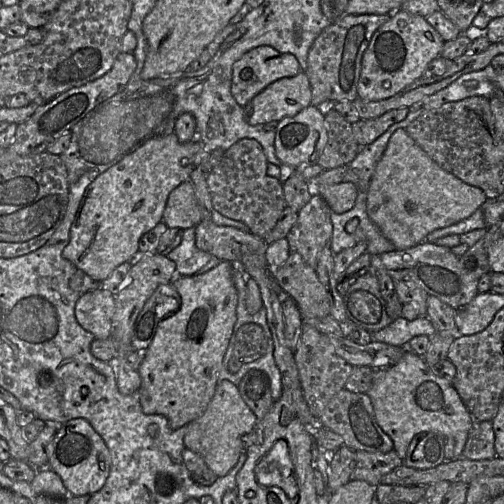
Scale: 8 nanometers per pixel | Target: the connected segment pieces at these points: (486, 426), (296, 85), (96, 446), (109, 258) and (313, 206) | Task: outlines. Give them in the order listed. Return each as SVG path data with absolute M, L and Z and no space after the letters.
M473 421L473 428L463 449L462 457L469 460L492 459L496 456L492 421Z
M304 71L279 79L258 93L245 107L245 120L252 126L279 122L311 105L312 90Z
M76 418L63 423L50 445L49 466L56 472L72 496L92 495L105 485L111 469L111 454L102 437L91 424L83 418Z
M174 132L165 137L157 136L98 175L87 187L79 203L71 224L69 242L62 251L63 258L99 282L108 278L120 264L135 260L141 254L138 245L141 236L162 221L170 192L181 183L189 181L198 149L199 142L195 138L181 143Z
M314 192L310 201L298 212L298 219L286 237L290 253L299 253L314 269L322 249L331 245L331 212L323 197Z

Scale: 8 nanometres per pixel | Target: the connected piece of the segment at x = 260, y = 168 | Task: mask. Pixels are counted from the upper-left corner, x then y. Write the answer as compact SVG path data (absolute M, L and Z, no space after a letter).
M244 138L225 151L220 162L207 174L213 208L227 218L244 223L250 233L262 239L271 232L287 206L282 183L268 175L267 165L261 144Z

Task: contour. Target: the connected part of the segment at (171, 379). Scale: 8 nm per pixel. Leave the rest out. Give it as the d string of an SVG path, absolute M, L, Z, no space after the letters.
M221 261L211 270L191 276L176 276L172 281L180 297L177 312L162 320L138 368L141 386L138 390L142 410L147 415L160 414L168 419L171 429L187 426L200 417L214 396L223 359L237 320L237 290L232 278L233 265Z

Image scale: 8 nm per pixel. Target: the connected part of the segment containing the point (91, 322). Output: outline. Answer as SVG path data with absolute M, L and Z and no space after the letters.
M101 288L86 292L75 305L75 317L83 329L92 333L95 339L108 339L111 336L111 320L115 312L115 296Z

